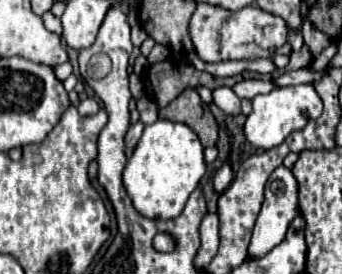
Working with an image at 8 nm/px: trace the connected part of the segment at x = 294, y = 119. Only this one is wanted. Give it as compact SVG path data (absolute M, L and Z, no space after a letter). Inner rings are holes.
M299 84L299 86L285 86L285 88L275 88L269 94L255 96L253 98L253 110L247 116L244 124L245 138L255 146L255 148L275 148L279 146L291 132L303 130L309 120L319 118L323 112L323 102L317 96L315 88L311 84Z

